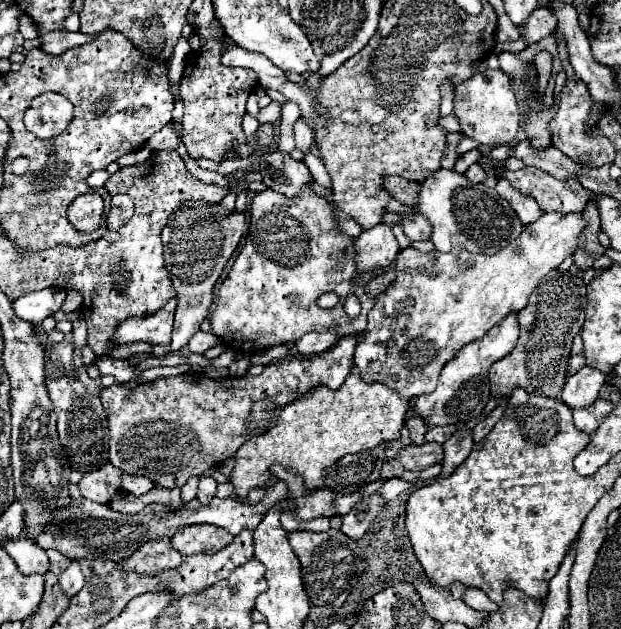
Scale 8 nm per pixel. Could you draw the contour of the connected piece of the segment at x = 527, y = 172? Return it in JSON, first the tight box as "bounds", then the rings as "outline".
{"bounds":[492,166,592,214],"outline":[[[492,166],[492,168],[496,172],[496,178],[506,178],[522,194],[532,196],[542,212],[552,212],[552,210],[564,214],[582,212],[592,194],[590,190],[584,190],[584,186],[576,182],[576,178],[556,180],[538,168],[524,166],[518,172],[508,172],[500,166]]]}

